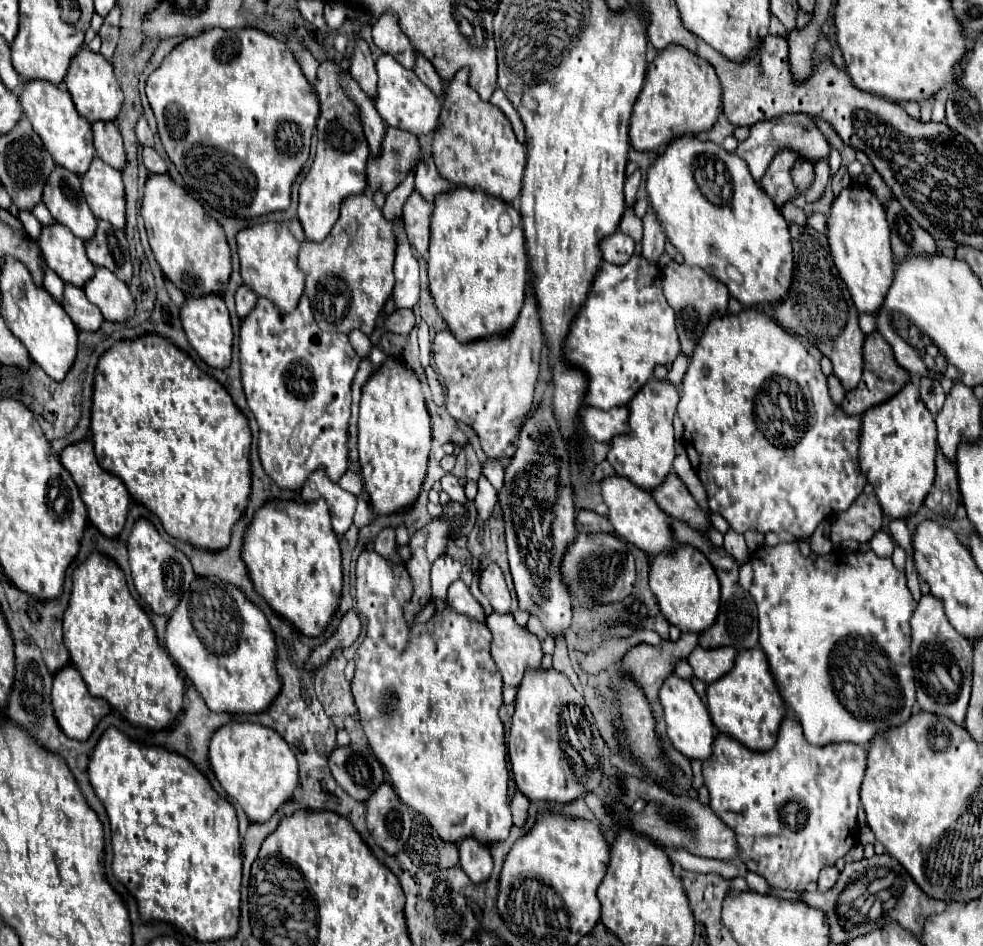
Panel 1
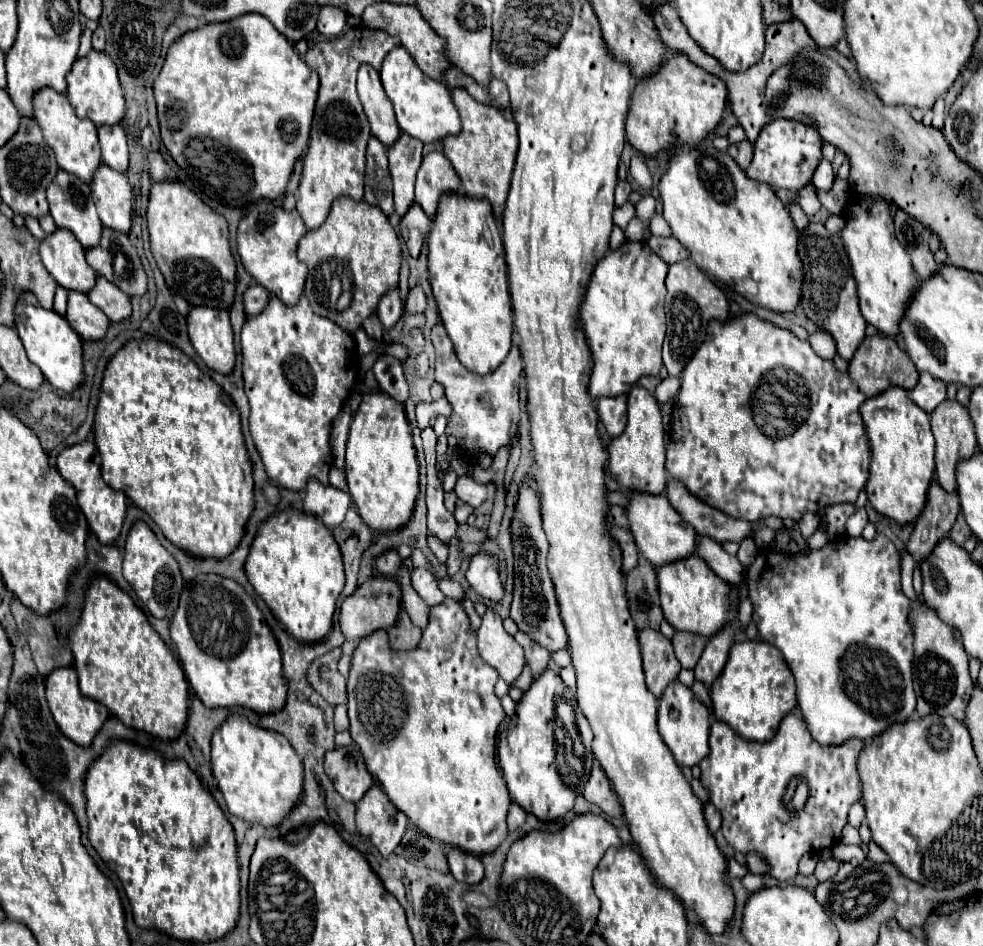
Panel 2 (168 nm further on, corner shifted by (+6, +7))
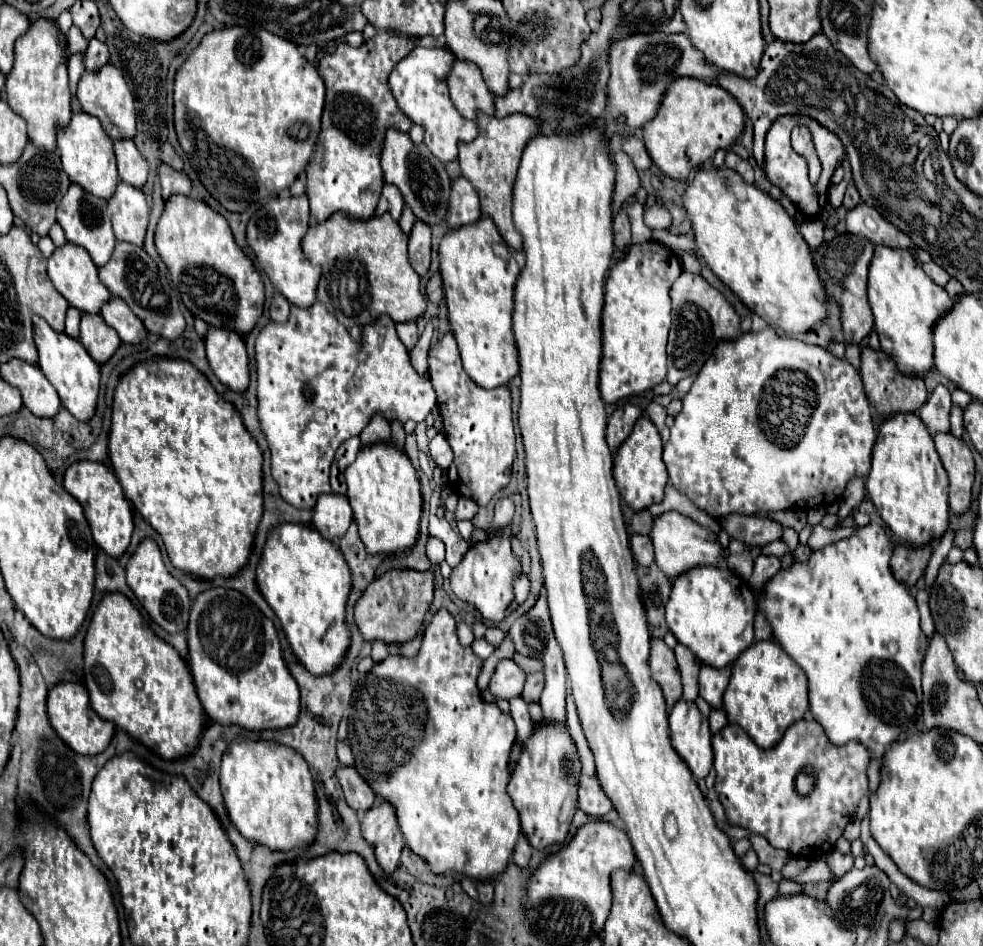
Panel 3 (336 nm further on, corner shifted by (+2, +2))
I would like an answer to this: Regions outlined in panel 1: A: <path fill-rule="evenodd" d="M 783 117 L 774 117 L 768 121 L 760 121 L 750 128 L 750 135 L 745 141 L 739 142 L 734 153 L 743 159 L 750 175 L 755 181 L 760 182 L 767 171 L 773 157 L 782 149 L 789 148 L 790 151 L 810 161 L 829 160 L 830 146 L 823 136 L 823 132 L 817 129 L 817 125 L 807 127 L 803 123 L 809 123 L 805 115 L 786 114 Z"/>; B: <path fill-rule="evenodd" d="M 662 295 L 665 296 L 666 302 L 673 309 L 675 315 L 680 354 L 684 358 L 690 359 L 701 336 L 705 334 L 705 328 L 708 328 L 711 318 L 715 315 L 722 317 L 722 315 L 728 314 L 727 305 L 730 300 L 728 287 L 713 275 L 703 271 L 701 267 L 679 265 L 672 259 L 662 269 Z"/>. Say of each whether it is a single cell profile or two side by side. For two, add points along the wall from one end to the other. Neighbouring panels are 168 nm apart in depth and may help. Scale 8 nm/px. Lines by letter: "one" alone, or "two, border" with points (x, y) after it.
A: one
B: one

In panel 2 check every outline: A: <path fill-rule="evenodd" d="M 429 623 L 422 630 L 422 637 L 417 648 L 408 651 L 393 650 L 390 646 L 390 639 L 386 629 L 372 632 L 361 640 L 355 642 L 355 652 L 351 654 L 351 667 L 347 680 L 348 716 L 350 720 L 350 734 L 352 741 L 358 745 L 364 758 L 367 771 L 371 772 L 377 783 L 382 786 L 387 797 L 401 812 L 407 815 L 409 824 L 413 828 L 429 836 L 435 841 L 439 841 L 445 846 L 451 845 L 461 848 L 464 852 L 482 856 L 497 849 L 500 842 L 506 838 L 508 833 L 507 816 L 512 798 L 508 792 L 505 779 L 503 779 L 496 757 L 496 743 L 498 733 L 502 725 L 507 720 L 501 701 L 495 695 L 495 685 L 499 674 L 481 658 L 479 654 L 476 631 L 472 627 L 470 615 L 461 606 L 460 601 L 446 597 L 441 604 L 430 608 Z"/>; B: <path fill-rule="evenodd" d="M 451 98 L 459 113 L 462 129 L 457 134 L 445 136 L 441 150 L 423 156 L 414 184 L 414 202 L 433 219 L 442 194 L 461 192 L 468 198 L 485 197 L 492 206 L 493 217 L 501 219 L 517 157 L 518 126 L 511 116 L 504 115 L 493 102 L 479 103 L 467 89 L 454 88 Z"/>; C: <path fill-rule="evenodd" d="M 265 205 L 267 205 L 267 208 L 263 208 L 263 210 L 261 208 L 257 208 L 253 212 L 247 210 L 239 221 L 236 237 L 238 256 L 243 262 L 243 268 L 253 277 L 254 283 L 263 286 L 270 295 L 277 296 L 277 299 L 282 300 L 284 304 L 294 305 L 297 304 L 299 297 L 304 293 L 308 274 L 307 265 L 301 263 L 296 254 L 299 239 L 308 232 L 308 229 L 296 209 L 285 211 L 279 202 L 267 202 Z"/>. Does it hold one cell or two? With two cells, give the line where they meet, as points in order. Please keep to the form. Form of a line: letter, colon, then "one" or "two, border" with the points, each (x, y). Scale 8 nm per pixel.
A: one
B: two, border (441, 150), (459, 179), (461, 191)
C: one

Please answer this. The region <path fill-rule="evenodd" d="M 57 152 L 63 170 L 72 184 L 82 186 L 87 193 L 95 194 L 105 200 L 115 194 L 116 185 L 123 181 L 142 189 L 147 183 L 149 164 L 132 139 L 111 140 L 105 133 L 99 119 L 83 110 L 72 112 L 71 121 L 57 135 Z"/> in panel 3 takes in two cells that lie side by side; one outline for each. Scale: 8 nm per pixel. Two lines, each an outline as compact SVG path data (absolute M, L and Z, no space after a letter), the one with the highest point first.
M83 110L72 112L71 121L57 135L57 152L63 170L72 184L82 186L87 193L95 194L105 200L115 194L116 185L120 183L114 150L114 140L105 133L99 119L88 115Z
M132 139L114 141L116 164L120 181L142 189L147 183L149 164Z

